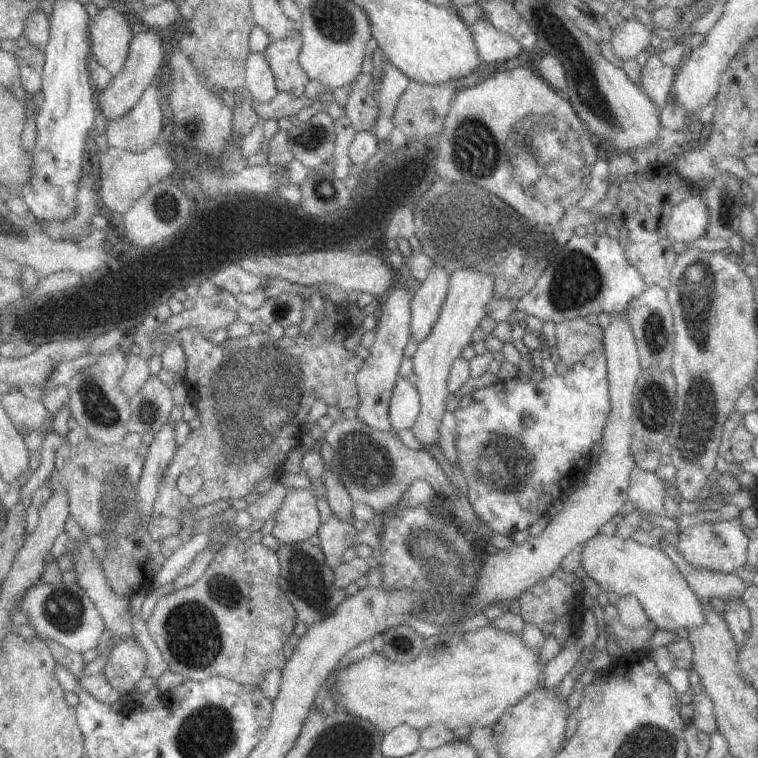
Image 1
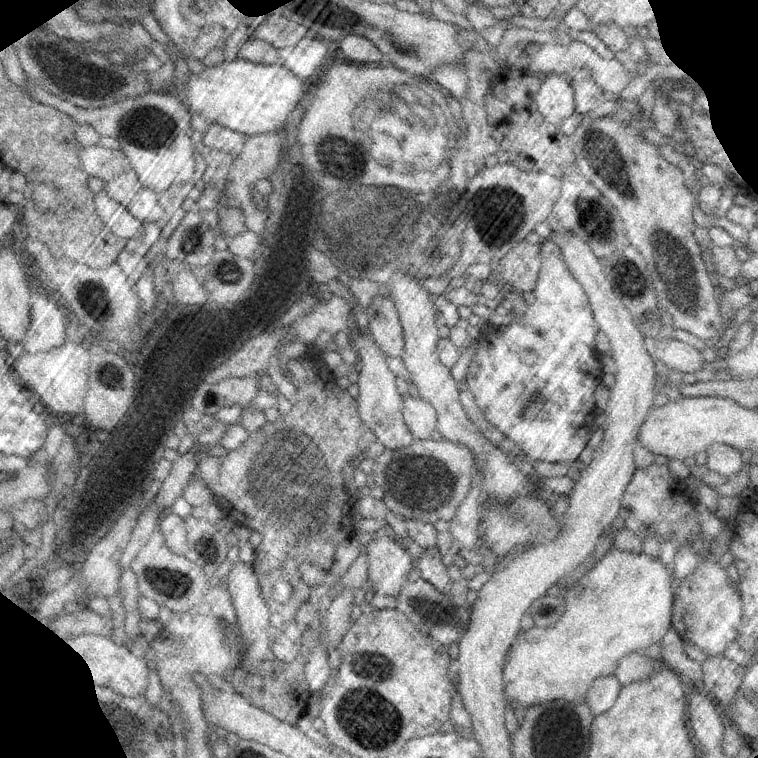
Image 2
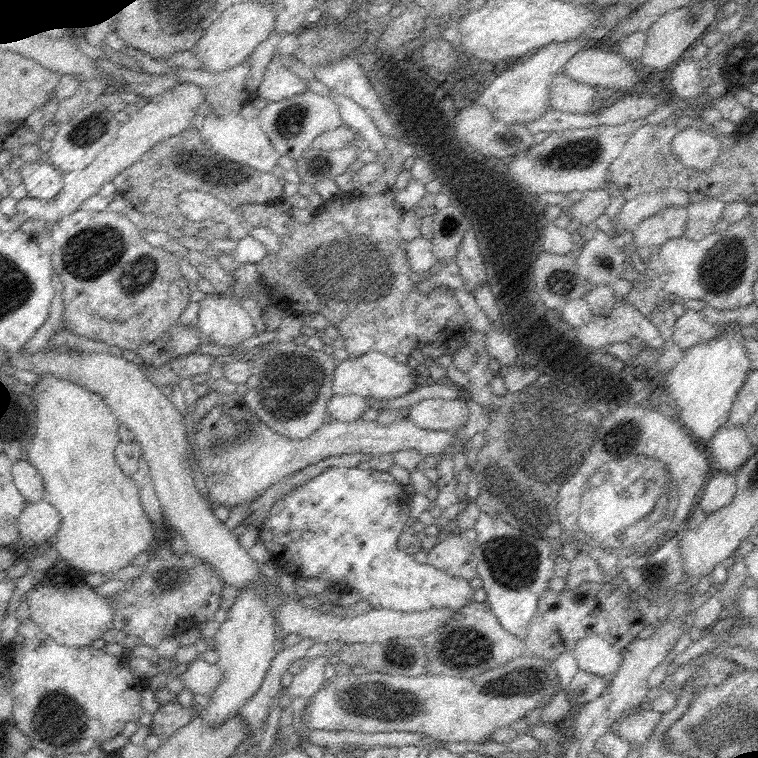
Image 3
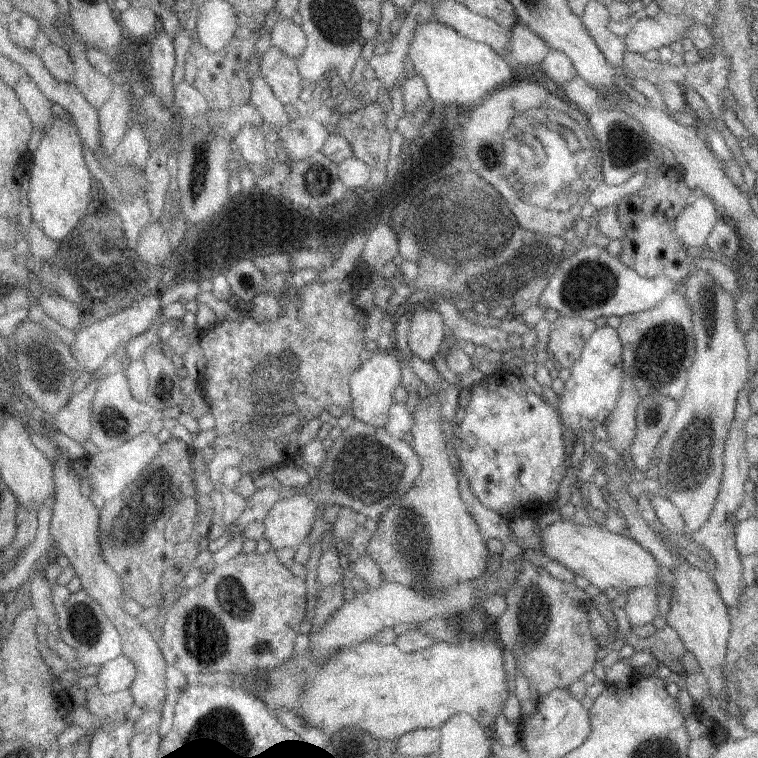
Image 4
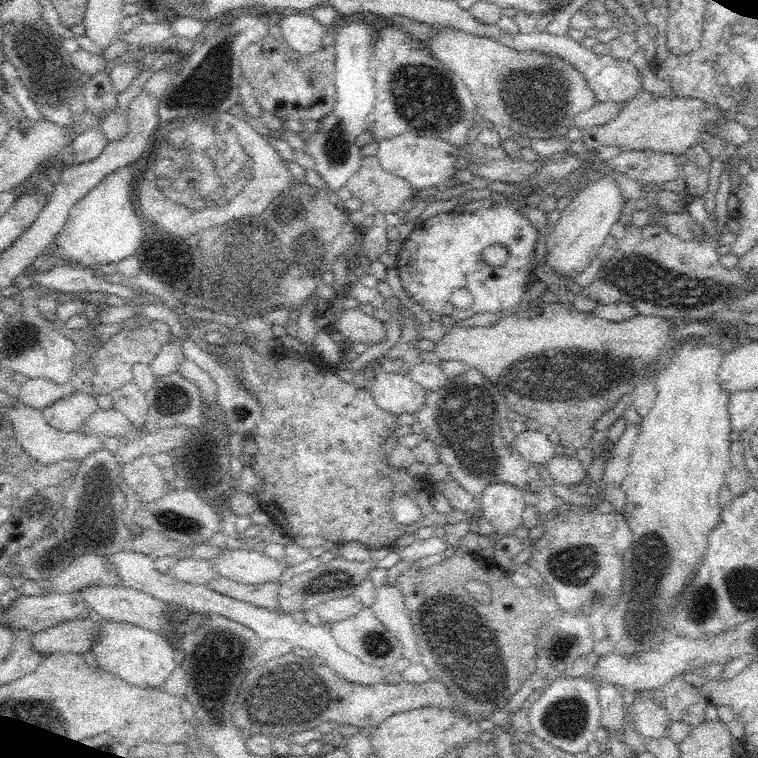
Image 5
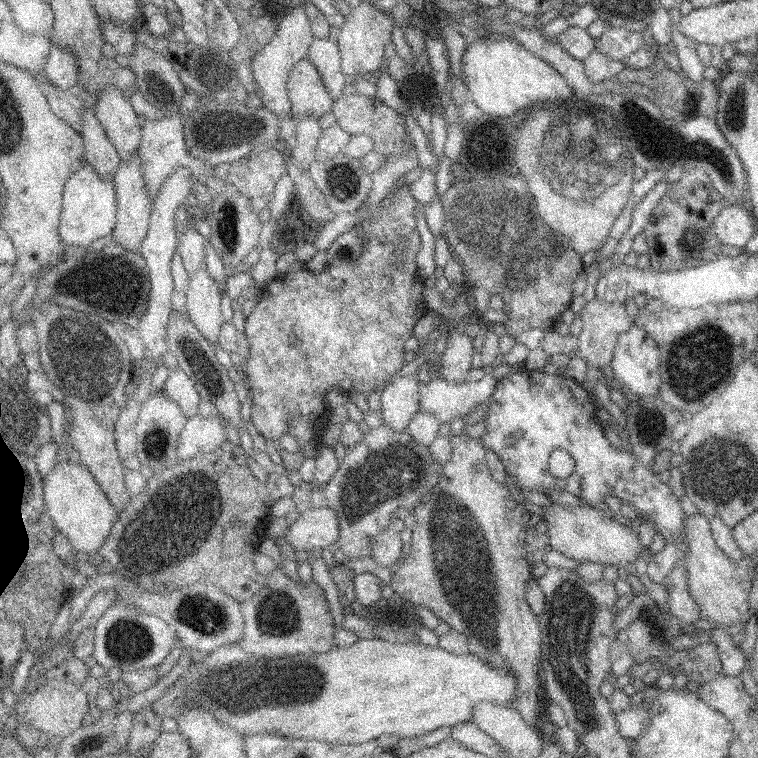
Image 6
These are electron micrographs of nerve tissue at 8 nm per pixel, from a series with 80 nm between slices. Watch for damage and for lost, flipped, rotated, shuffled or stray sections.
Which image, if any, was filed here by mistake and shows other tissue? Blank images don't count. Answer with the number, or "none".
none

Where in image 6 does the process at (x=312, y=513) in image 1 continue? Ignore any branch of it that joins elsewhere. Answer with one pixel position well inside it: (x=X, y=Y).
(x=316, y=531)

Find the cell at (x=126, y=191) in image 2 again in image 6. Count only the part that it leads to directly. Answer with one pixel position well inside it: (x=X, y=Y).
(x=308, y=93)

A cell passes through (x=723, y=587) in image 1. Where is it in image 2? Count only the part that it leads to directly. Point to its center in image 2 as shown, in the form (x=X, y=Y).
(x=756, y=393)

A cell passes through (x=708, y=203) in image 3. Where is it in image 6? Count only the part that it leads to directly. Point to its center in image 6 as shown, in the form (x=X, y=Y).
(x=326, y=54)

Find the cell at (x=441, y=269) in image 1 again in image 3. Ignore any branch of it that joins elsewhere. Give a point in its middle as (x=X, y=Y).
(x=435, y=416)

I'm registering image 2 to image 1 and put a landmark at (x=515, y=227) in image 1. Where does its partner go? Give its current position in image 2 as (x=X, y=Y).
(x=413, y=202)

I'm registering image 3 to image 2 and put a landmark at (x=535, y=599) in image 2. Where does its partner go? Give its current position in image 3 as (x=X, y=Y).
(x=141, y=447)

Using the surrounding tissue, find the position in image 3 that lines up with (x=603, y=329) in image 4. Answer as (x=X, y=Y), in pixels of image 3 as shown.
(x=471, y=589)

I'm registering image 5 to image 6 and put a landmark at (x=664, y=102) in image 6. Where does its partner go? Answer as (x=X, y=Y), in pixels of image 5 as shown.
(x=169, y=71)

